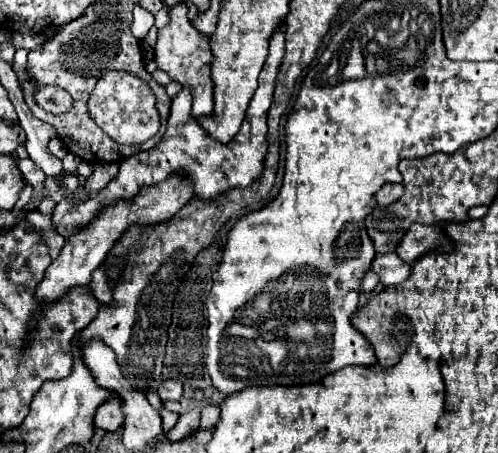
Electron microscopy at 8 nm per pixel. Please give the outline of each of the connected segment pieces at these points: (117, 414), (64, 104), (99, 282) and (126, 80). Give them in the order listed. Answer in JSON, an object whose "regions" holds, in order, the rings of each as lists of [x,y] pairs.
{"regions":[[[[116,398],[106,400],[94,414],[94,426],[102,428],[106,432],[114,432],[116,428],[122,426],[122,422],[124,422],[122,406],[120,406],[120,402],[116,402]]],[[[52,84],[38,86],[34,94],[34,102],[50,114],[64,114],[72,108],[72,96],[66,90],[52,86]]],[[[96,268],[96,270],[92,272],[92,282],[90,282],[90,286],[92,286],[95,298],[101,303],[105,305],[110,305],[112,303],[113,292],[108,286],[108,282],[106,282],[106,276],[104,276],[102,268]]],[[[106,72],[90,94],[88,106],[94,122],[118,144],[142,144],[160,128],[160,114],[156,110],[156,98],[152,90],[144,80],[128,72]]]]}

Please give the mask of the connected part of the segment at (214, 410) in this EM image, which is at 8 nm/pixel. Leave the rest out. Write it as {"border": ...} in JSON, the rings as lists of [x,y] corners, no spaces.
{"border":[[[204,406],[202,414],[200,414],[200,426],[198,430],[212,430],[216,420],[218,420],[218,406]]]}

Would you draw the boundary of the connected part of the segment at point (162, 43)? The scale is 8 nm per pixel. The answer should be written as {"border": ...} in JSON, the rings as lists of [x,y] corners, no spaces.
{"border":[[[184,2],[176,4],[170,10],[170,24],[162,30],[158,30],[158,40],[154,44],[154,62],[158,70],[164,70],[174,82],[180,82],[182,86],[192,90],[192,114],[194,116],[206,116],[212,114],[214,108],[214,84],[210,78],[210,62],[212,62],[212,52],[210,52],[210,38],[200,34],[190,20],[186,20],[188,6]]]}

